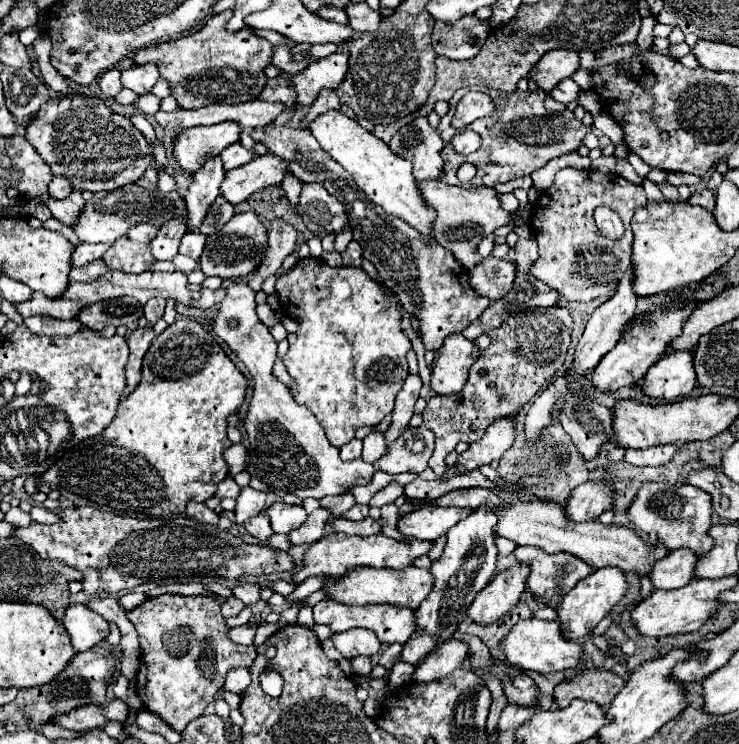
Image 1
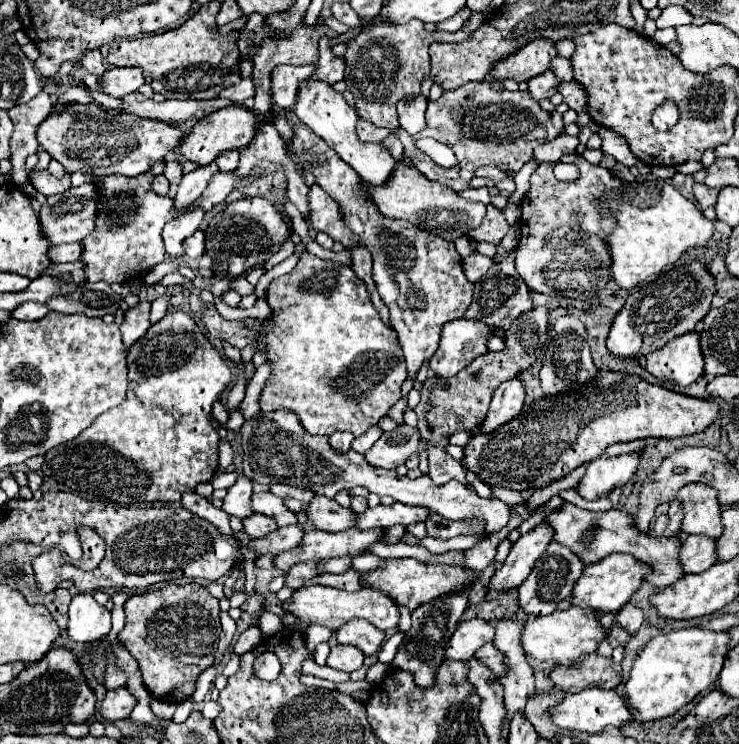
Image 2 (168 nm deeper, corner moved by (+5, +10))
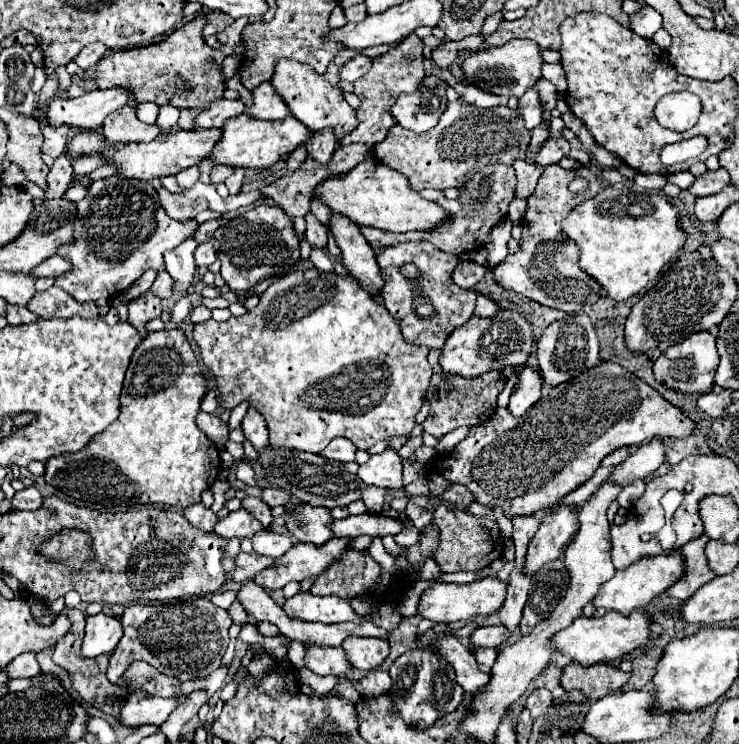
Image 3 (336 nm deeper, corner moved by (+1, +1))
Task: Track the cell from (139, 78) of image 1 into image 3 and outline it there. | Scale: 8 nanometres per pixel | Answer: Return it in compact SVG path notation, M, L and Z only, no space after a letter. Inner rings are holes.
M125 89L91 91L77 99L53 99L45 109L45 119L49 127L69 125L77 131L95 131L101 127L103 119L115 109L127 105L131 93Z

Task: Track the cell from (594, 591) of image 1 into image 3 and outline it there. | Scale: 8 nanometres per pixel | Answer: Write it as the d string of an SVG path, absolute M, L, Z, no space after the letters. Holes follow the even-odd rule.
M679 549L667 553L667 555L649 555L643 557L635 563L631 563L627 569L621 569L615 573L615 577L607 583L601 585L597 597L593 599L595 607L605 607L609 611L619 611L619 613L631 613L639 605L647 605L653 597L665 593L675 581L679 581L685 573L685 561Z

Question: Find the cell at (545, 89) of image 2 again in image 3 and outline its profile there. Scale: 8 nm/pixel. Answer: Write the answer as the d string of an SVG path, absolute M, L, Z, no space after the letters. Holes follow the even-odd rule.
M527 89L527 93L523 97L519 97L519 105L517 111L523 117L525 129L531 131L535 129L541 121L543 121L543 113L541 113L541 103L539 103L539 93L537 89Z

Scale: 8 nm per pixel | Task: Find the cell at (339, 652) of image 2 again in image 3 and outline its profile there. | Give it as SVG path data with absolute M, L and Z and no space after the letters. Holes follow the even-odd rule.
M315 643L305 645L305 667L317 675L351 675L351 667L347 665L345 653L341 647L323 647Z

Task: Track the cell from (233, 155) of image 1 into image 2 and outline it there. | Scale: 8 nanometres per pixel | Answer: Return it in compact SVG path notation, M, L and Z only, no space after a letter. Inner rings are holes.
M227 150L227 152L223 152L219 158L215 158L215 164L219 166L219 170L231 172L231 170L235 170L237 164L239 164L239 152L237 152L237 150Z

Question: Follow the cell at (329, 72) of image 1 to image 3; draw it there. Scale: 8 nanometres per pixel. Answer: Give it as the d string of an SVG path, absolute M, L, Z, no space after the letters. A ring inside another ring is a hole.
M263 83L251 91L253 95L253 105L245 109L249 117L257 119L283 119L289 111L287 105L283 105L283 99L271 89L271 83Z

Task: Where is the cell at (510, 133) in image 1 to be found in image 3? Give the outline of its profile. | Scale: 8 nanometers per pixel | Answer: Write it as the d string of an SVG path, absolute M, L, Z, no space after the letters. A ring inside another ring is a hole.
M457 99L449 103L447 111L441 115L441 121L429 129L427 133L411 133L403 129L401 125L393 125L387 133L387 137L375 145L375 157L379 163L403 173L411 185L411 189L421 191L425 187L431 189L449 189L449 187L461 187L473 173L483 169L487 163L503 161L507 165L513 165L515 159L525 159L529 147L529 131L523 129L523 121L519 121L519 115L511 111L509 107L491 107L491 109L479 109L463 99Z

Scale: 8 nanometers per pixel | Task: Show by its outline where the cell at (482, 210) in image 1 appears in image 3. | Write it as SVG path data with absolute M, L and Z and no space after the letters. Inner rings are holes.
M363 161L349 173L335 175L321 181L315 187L313 195L319 197L319 201L327 205L333 213L343 213L359 227L371 225L391 233L433 229L435 223L443 223L449 217L449 213L443 207L423 199L419 193L407 187L407 181L403 175L395 173L393 169L387 169L385 165L379 165L377 161Z

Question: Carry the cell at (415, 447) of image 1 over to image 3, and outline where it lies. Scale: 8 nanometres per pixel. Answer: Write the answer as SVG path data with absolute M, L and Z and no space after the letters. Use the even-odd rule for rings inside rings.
M385 449L383 453L371 455L367 463L363 463L357 471L365 485L379 485L389 489L401 489L401 457L393 449Z

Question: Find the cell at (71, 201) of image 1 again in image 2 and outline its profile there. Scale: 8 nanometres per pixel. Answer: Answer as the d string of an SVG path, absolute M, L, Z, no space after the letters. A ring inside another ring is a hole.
M39 172L39 174L33 174L33 186L43 194L43 196L55 196L55 194L61 194L65 190L71 188L71 180L69 180L69 174L65 174L63 178L53 178L49 172Z

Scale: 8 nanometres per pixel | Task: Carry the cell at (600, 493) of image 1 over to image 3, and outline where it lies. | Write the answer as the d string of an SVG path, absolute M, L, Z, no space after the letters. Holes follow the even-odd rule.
M651 439L649 443L643 443L627 461L615 467L611 479L615 479L617 485L629 485L637 479L649 477L665 461L665 449L667 447L661 439Z

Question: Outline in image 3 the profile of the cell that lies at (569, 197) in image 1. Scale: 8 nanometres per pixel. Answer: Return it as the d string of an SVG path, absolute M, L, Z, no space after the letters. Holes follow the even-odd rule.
M547 165L533 195L527 199L529 209L523 219L523 235L519 239L519 251L513 255L507 255L495 269L493 269L493 281L505 289L511 289L515 293L521 293L527 299L533 299L537 303L559 303L557 309L585 309L587 305L593 305L597 301L597 293L593 287L591 277L579 269L579 253L575 253L575 245L567 241L561 233L561 221L571 213L579 201L585 201L587 197L595 197L595 193L603 191L603 183L587 169L581 167L577 171L561 169L559 165ZM583 177L589 181L589 187L585 193L571 193L567 185L575 179Z

